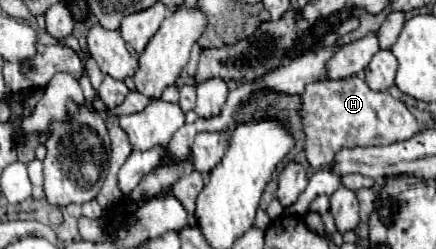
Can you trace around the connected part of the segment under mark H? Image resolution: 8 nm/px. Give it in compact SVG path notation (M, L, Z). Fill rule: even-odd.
M358 76L342 80L318 80L316 84L308 84L300 98L300 118L306 136L304 152L314 170L332 166L336 150L344 146L394 144L412 138L420 130L418 120L410 114L402 100L390 96L390 92L370 90L368 84Z

